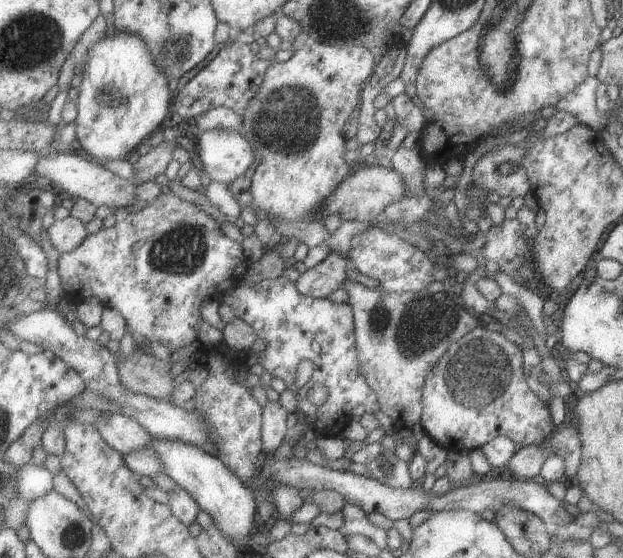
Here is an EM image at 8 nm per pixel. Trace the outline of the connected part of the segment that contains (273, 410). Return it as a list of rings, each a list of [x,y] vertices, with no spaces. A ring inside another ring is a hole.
[[[267,401],[264,406],[264,454],[275,454],[287,435],[287,409],[279,401]]]

